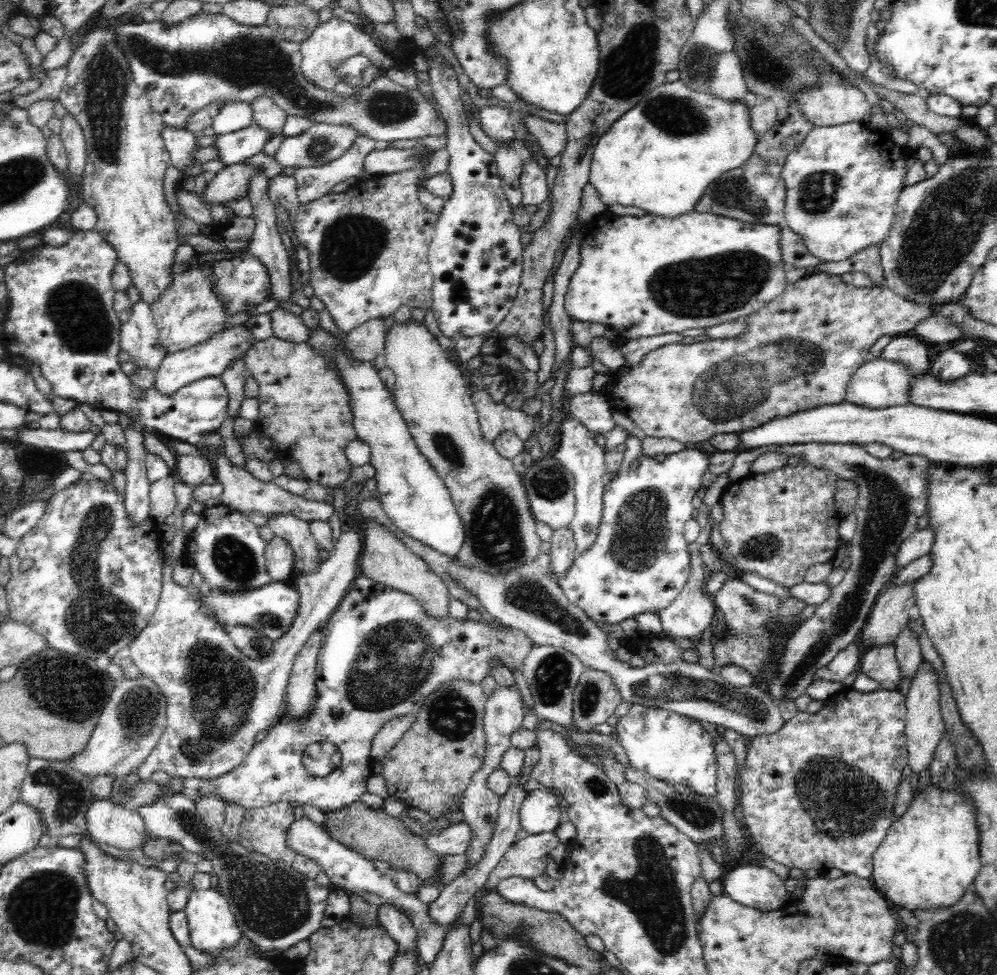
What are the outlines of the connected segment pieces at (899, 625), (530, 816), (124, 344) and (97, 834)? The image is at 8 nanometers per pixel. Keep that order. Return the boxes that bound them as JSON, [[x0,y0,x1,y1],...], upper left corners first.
[[857,585,919,654],[519,789,562,835],[120,298,165,371],[86,799,146,851]]

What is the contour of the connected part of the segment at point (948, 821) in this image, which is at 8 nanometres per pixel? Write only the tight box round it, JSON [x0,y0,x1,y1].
[870,785,980,913]

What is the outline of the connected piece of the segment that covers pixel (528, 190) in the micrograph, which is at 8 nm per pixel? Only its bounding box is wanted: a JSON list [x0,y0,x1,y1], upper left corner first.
[521,159,549,206]

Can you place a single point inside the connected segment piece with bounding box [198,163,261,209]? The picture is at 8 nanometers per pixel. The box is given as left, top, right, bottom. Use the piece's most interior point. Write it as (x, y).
(230, 183)

